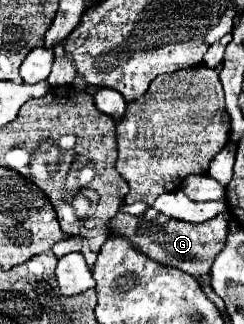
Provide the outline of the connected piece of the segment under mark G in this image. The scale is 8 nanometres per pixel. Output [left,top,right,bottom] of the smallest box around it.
[110,207,228,279]

